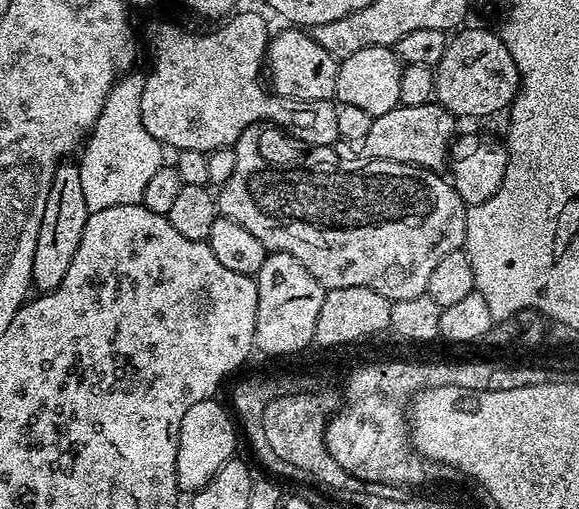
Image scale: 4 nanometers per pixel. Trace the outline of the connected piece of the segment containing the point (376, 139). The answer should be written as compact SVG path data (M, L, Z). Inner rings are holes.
M437 102L424 106L399 106L388 110L388 114L373 117L369 123L358 144L363 161L391 160L438 170L442 163L447 163L448 145L456 136L455 116Z

